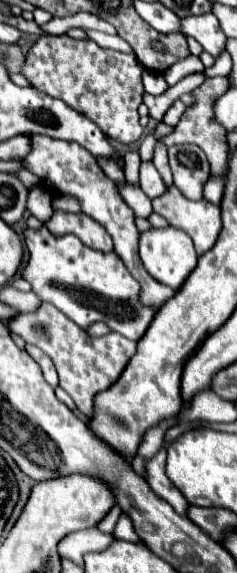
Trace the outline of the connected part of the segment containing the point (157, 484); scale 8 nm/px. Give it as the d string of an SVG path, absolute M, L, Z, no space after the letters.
M161 448L161 450L147 462L147 482L149 482L151 490L153 490L159 498L163 498L165 502L169 502L177 514L187 516L187 506L189 506L189 502L183 498L183 494L179 494L179 490L175 490L175 486L171 486L171 480L167 478L163 466L165 466L165 450Z

